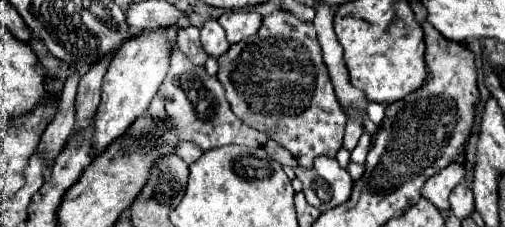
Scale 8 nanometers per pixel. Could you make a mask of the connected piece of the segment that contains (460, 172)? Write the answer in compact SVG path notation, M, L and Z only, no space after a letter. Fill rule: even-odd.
M452 163L448 165L448 169L442 169L436 177L432 177L422 191L422 197L426 197L430 203L434 203L438 209L450 209L448 203L448 195L450 191L462 183L466 177L466 167L464 163Z

